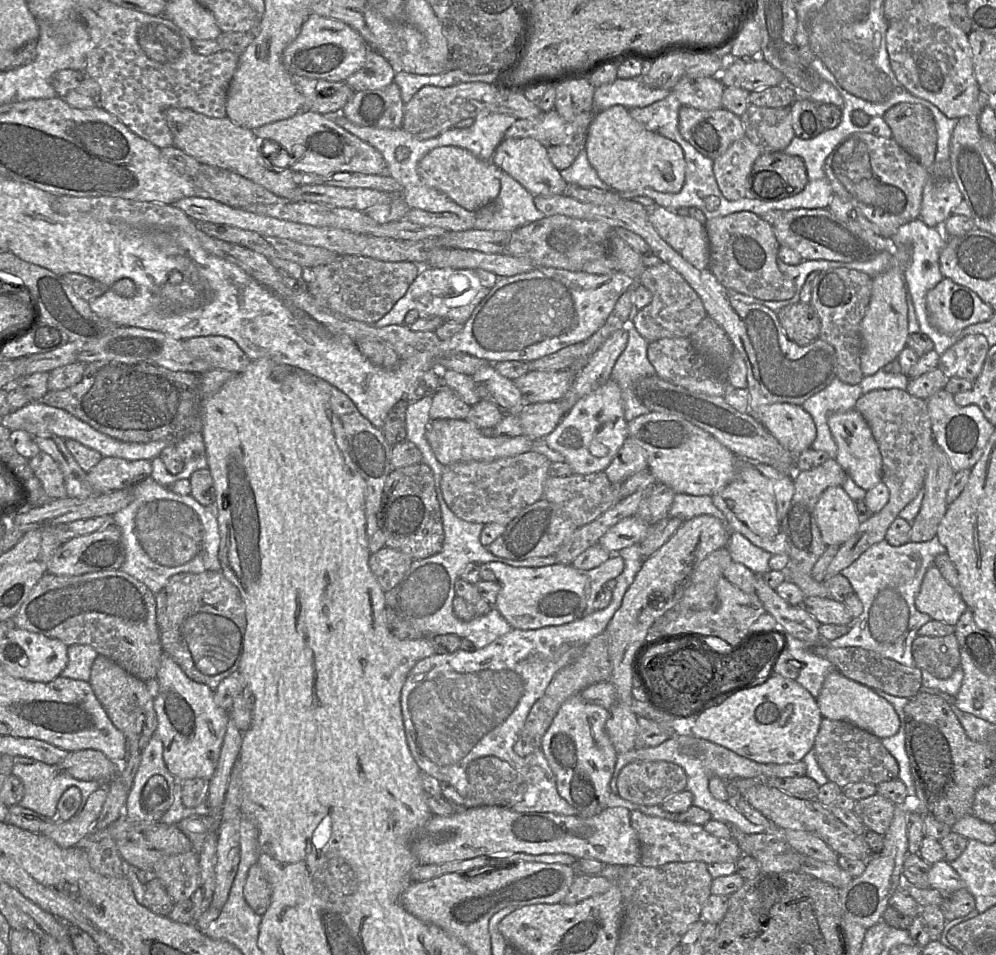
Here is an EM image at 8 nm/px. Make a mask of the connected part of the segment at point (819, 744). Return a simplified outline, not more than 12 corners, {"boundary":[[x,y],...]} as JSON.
{"boundary":[[823,718],[816,760],[840,788],[899,777],[876,735]]}

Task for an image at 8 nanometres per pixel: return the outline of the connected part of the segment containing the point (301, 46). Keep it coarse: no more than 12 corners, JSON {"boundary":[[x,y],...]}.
{"boundary":[[311,14],[282,63],[293,76],[341,82],[369,47],[346,23]]}

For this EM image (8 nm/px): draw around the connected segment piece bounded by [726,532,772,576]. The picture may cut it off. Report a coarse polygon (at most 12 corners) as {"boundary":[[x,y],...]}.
{"boundary":[[731,532],[726,548],[732,561],[755,575],[770,570],[772,555],[742,534]]}

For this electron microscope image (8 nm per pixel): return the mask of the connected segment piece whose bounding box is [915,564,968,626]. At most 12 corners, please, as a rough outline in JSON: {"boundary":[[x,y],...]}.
{"boundary":[[934,565],[915,598],[919,612],[955,626],[968,609]]}

